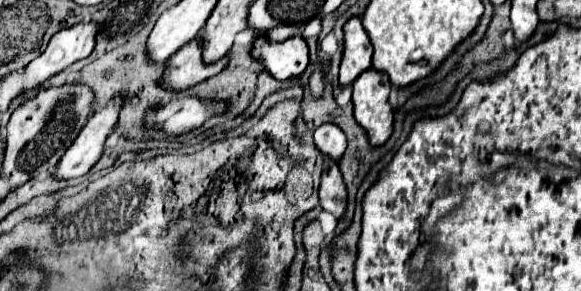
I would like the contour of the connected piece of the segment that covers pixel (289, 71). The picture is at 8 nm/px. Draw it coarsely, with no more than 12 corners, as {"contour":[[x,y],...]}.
{"contour":[[257,37],[251,53],[279,81],[309,63],[303,37]]}

